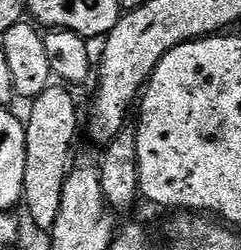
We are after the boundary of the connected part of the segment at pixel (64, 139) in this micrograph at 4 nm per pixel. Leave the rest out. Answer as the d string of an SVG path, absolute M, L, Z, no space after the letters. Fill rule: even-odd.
M51 84L40 96L29 103L30 115L25 115L26 159L24 160L24 192L22 202L26 214L48 232L60 216L60 200L64 192L66 175L72 168L70 152L74 148L74 137L78 134L78 106L71 91L62 84Z

